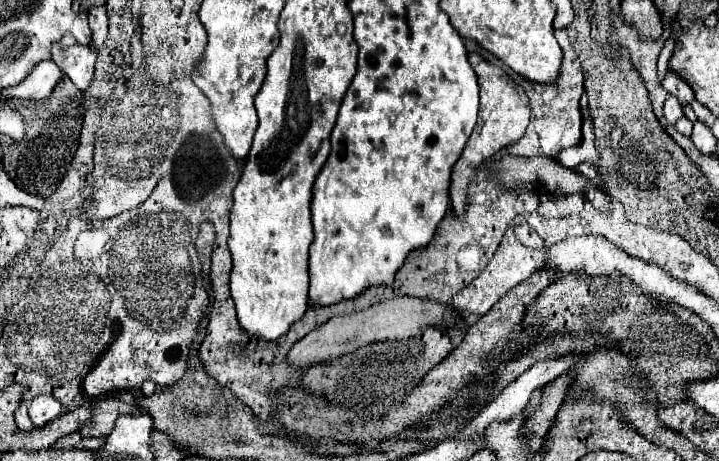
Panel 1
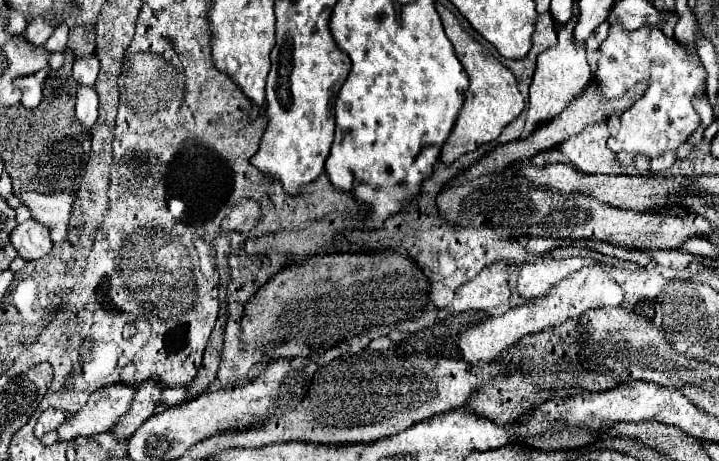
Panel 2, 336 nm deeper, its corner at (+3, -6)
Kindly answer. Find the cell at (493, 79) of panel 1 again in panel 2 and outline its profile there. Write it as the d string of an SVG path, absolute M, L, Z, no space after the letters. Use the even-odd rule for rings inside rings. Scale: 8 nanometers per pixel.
M437 2L435 8L437 8L437 12L439 12L441 20L443 20L447 38L451 40L451 44L455 48L455 54L457 54L459 62L463 64L463 68L465 68L465 72L469 76L469 90L467 90L465 102L463 102L463 106L459 110L459 116L457 116L455 126L451 130L451 136L445 140L445 144L441 148L441 160L445 164L451 164L461 154L471 152L477 146L495 140L501 134L501 130L521 114L525 102L523 102L523 96L521 96L521 92L517 88L517 80L515 80L513 72L509 68L505 68L495 56L491 56L479 42L475 42L461 28L459 20L441 2Z

